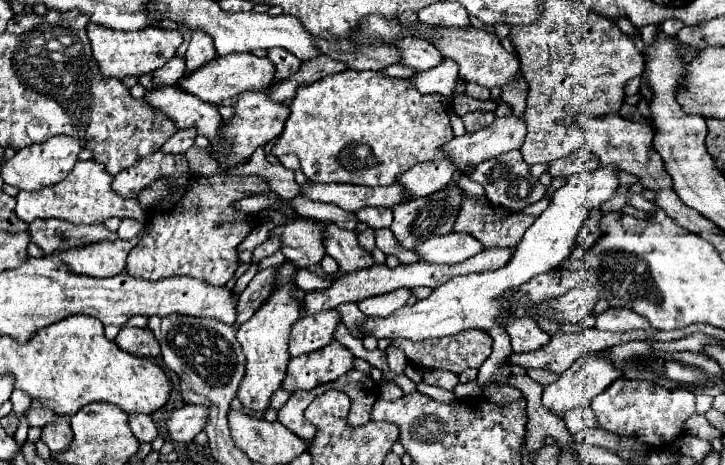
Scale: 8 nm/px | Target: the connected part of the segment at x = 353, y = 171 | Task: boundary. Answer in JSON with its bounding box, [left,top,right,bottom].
[273,70,453,186]

